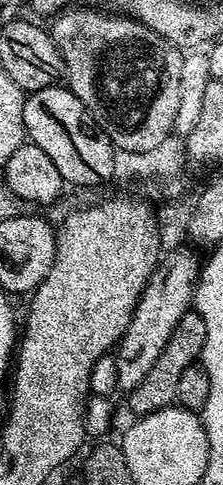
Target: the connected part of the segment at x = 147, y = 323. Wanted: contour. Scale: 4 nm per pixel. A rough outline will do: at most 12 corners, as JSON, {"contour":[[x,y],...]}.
{"contour":[[168,255],[114,347],[118,387],[142,384],[196,297],[202,258]]}

